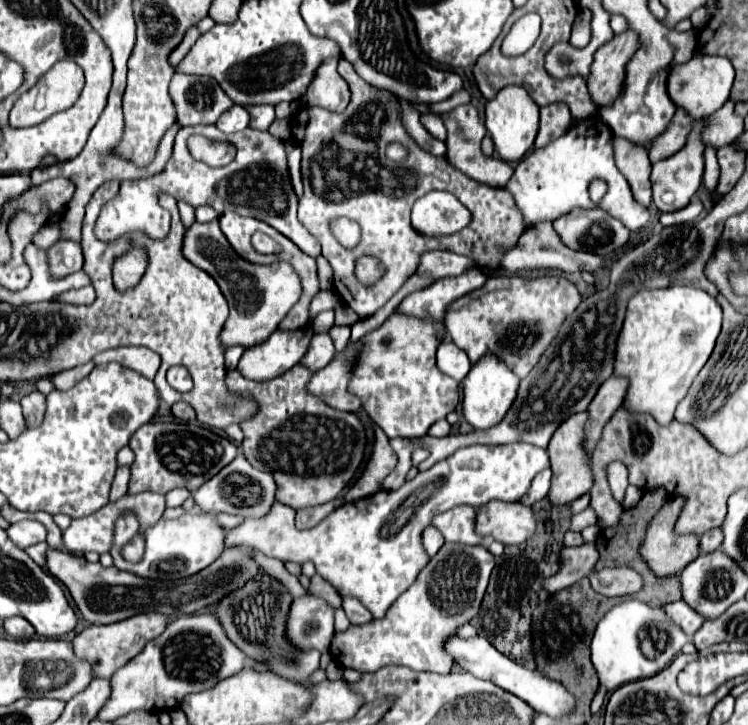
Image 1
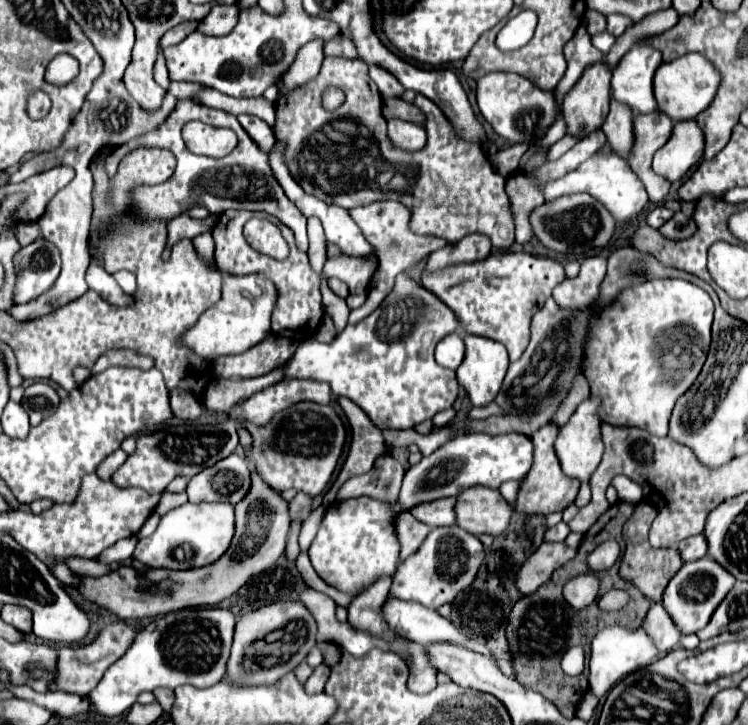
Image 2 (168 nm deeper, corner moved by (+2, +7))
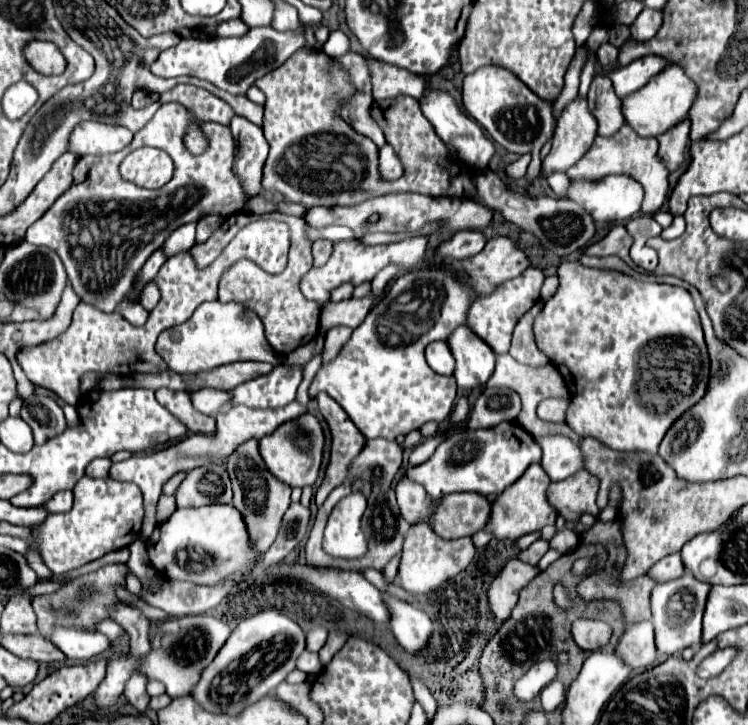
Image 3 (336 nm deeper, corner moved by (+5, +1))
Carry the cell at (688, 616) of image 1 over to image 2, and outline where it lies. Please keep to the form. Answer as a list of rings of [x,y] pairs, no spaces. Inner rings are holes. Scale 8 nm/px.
[[[661,602],[651,606],[643,624],[645,624],[647,634],[657,644],[659,652],[665,654],[679,644],[681,632],[677,630],[677,626],[673,626],[673,618],[669,618],[669,614],[665,614],[665,606],[661,606]]]

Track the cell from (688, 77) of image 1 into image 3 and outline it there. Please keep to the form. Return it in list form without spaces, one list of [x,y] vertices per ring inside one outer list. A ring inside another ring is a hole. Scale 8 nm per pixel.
[[[670,64],[666,72],[652,78],[644,88],[640,88],[640,92],[634,92],[634,96],[626,96],[626,100],[622,100],[622,114],[626,116],[626,124],[634,128],[636,134],[640,134],[642,138],[652,138],[664,134],[668,128],[682,122],[688,116],[694,98],[694,82],[684,74],[680,66]]]

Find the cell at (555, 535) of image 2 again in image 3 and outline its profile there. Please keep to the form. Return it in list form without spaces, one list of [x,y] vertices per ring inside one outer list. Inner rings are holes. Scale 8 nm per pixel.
[[[536,540],[532,546],[528,546],[526,550],[522,550],[522,552],[518,554],[518,560],[534,566],[534,564],[538,564],[538,560],[546,554],[546,550],[548,550],[548,542],[546,542],[546,540]]]

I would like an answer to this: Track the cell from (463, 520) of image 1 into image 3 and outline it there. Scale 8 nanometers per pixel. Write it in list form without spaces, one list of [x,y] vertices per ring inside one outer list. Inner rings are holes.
[[[402,476],[396,482],[396,500],[406,522],[416,524],[418,520],[430,520],[432,500],[424,492],[422,484],[416,484],[414,480],[406,480],[406,476]]]

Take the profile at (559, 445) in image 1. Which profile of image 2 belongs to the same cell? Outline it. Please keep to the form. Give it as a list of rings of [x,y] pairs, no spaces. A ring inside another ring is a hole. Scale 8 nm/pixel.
[[[549,422],[541,430],[537,430],[537,434],[531,436],[531,440],[535,444],[535,462],[533,462],[533,468],[529,470],[529,474],[525,476],[519,498],[515,502],[517,512],[551,514],[551,512],[557,512],[557,510],[565,510],[577,498],[581,482],[577,478],[569,478],[569,476],[563,474],[563,470],[559,466],[559,458],[553,452],[553,442],[555,442],[555,438],[559,434],[559,428],[561,426],[557,426],[555,422]]]

